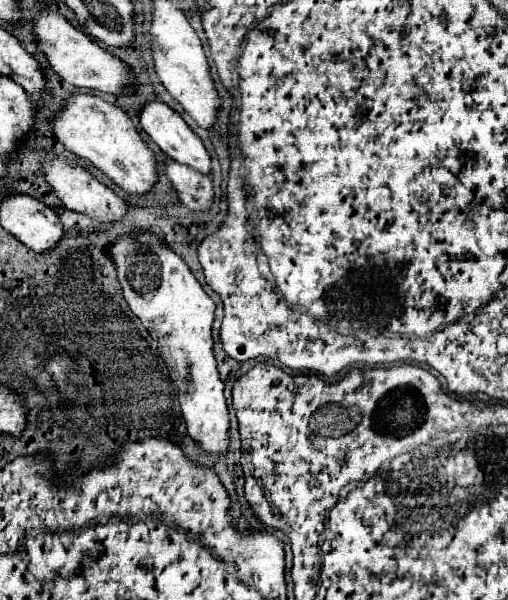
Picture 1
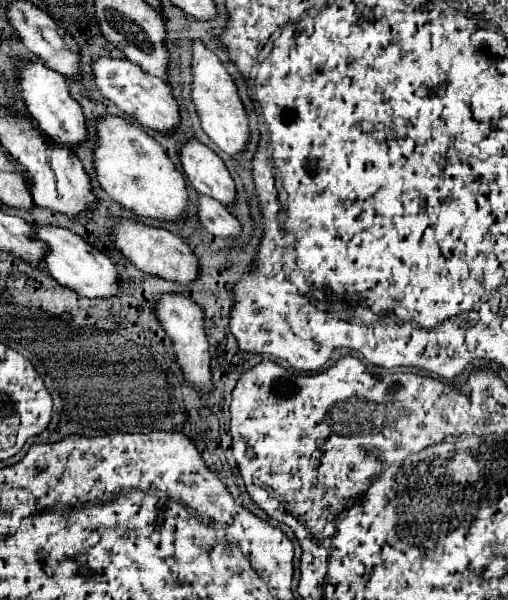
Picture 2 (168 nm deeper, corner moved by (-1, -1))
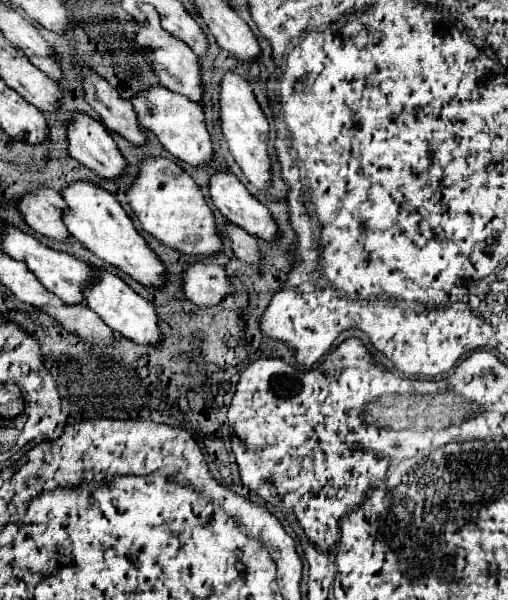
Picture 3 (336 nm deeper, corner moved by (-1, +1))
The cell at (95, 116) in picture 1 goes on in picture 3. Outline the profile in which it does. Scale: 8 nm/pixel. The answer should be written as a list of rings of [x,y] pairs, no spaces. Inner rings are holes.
[[[165,156],[147,158],[141,164],[139,178],[127,192],[127,198],[143,230],[155,236],[167,248],[179,250],[191,258],[207,258],[223,250],[223,240],[217,232],[217,222],[205,196],[193,178],[173,160]]]

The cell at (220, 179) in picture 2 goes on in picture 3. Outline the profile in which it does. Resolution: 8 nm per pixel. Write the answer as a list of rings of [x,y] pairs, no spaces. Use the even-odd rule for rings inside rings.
[[[217,172],[211,178],[209,192],[215,206],[231,224],[241,226],[245,232],[265,242],[275,242],[279,228],[271,212],[255,196],[247,192],[247,188],[237,180],[233,172]]]

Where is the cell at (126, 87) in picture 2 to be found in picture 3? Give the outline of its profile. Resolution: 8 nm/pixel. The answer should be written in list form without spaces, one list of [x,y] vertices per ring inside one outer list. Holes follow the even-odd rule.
[[[153,86],[147,92],[137,94],[131,102],[135,106],[141,126],[151,130],[171,156],[175,156],[177,160],[183,160],[185,164],[193,168],[209,166],[213,162],[215,152],[211,144],[211,134],[205,126],[205,114],[203,114],[201,104],[195,104],[189,98],[183,98],[181,94],[175,94],[161,86]]]

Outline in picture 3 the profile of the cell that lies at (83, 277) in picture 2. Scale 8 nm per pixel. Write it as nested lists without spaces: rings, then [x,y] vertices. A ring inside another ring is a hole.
[[[93,268],[93,270],[97,272],[97,280],[95,280],[93,284],[89,284],[87,290],[85,290],[87,306],[89,306],[93,312],[97,312],[97,314],[103,318],[103,322],[105,322],[109,328],[113,328],[115,332],[119,332],[121,336],[125,336],[125,338],[129,338],[129,340],[133,340],[133,342],[137,342],[137,344],[141,344],[141,346],[151,346],[151,348],[159,346],[159,344],[163,342],[163,338],[161,338],[161,328],[159,328],[159,324],[157,324],[159,320],[157,320],[155,306],[153,306],[151,302],[147,302],[145,298],[141,298],[137,292],[133,292],[119,276],[111,274],[111,272],[105,272],[105,270],[97,270],[97,268]]]

